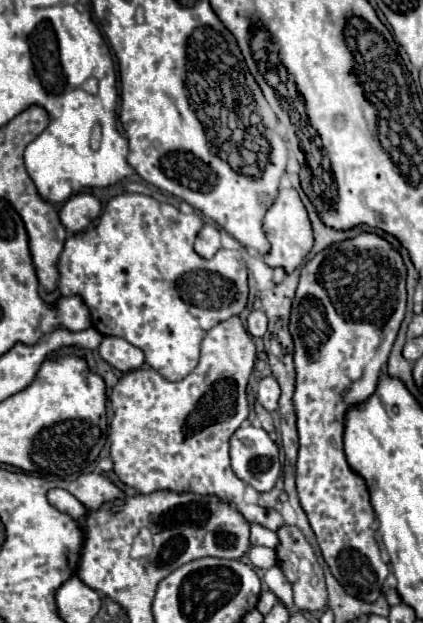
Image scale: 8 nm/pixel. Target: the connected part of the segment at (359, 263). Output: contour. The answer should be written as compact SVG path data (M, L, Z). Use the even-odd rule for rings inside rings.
M360 234L354 240L332 244L318 252L300 270L300 282L290 314L290 336L294 338L294 366L296 388L294 408L298 426L298 462L296 462L296 488L300 506L316 534L318 546L330 572L344 586L350 596L374 602L382 594L382 584L388 576L388 566L380 558L380 548L374 538L374 508L366 480L354 472L344 454L344 424L346 412L360 406L374 394L382 368L388 362L392 344L400 330L406 312L406 268L400 254L376 234Z

